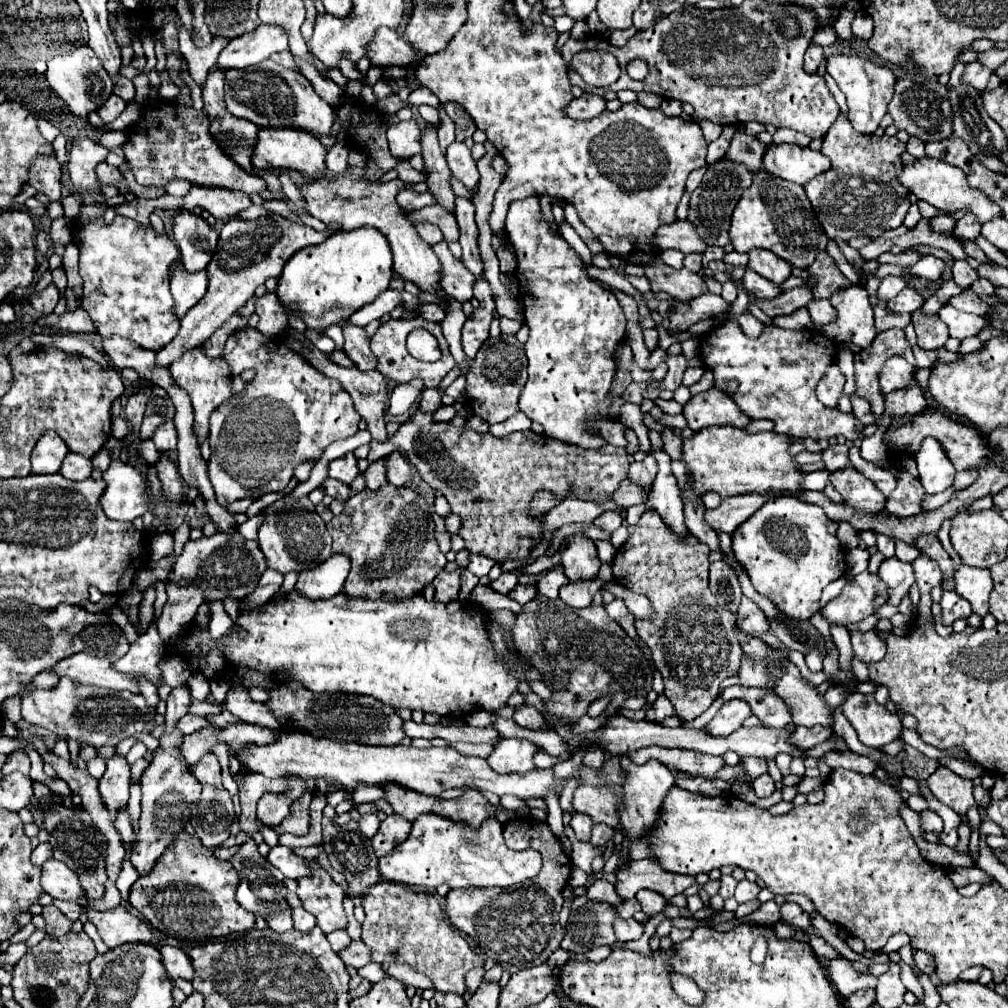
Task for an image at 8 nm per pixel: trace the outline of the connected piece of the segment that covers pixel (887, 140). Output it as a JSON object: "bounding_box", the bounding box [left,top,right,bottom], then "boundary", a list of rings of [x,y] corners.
{"bounding_box":[805,114,911,242],"boundary":[[[839,114],[831,130],[823,136],[821,152],[831,160],[833,168],[805,184],[805,190],[829,238],[841,238],[845,242],[853,236],[877,238],[885,230],[899,228],[903,224],[911,202],[907,200],[909,192],[899,186],[897,180],[901,154],[905,152],[905,144],[901,140],[895,136],[859,134],[853,130],[849,120]]]}

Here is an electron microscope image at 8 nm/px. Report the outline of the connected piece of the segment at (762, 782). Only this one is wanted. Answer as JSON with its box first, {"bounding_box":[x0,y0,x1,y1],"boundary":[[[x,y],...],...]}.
{"bounding_box":[751,774,775,798],"boundary":[[[761,774],[759,778],[755,778],[751,786],[753,786],[753,790],[755,790],[755,794],[759,798],[767,798],[767,796],[771,796],[775,792],[775,782],[773,782],[773,778],[769,774]]]}

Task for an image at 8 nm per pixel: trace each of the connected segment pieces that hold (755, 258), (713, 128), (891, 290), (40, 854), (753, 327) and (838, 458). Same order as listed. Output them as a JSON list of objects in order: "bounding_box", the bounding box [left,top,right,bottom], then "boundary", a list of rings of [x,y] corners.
[{"bounding_box":[747,248,793,284],"boundary":[[[755,248],[749,252],[747,268],[775,284],[783,284],[791,276],[791,270],[793,270],[793,266],[789,262],[785,262],[783,258],[775,256],[773,252],[761,250],[761,248]]]},{"bounding_box":[699,122,721,142],"boundary":[[[699,122],[703,134],[705,134],[705,140],[707,142],[713,142],[721,136],[721,126],[719,124],[713,124],[713,122]]]},{"bounding_box":[877,276,907,302],"boundary":[[[887,276],[887,278],[881,282],[879,290],[877,290],[879,302],[887,302],[887,300],[895,298],[905,286],[907,286],[907,284],[903,284],[903,280],[901,280],[899,276]]]},{"bounding_box":[31,842,53,866],"boundary":[[[41,842],[35,850],[33,850],[33,854],[31,854],[31,862],[35,864],[35,866],[41,866],[45,860],[49,860],[53,856],[53,852],[51,852],[51,844],[49,842]]]},{"bounding_box":[728,313,765,338],"boundary":[[[730,313],[728,317],[739,322],[741,328],[743,328],[743,332],[745,332],[749,338],[757,338],[757,336],[761,334],[761,330],[765,328],[765,324],[750,313],[742,315],[734,315]]]},{"bounding_box":[823,444,849,472],"boundary":[[[835,444],[835,454],[833,454],[833,448],[825,450],[823,452],[823,462],[825,462],[825,466],[827,466],[829,472],[835,472],[835,470],[841,470],[841,468],[849,466],[847,446],[845,444]]]}]

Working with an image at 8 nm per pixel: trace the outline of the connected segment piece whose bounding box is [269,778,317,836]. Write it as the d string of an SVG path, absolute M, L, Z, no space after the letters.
M315 778L313 784L307 784L307 790L291 804L291 818L285 818L279 826L269 826L271 830L275 830L279 836L289 832L295 836L305 836L309 832L309 804L315 798Z

